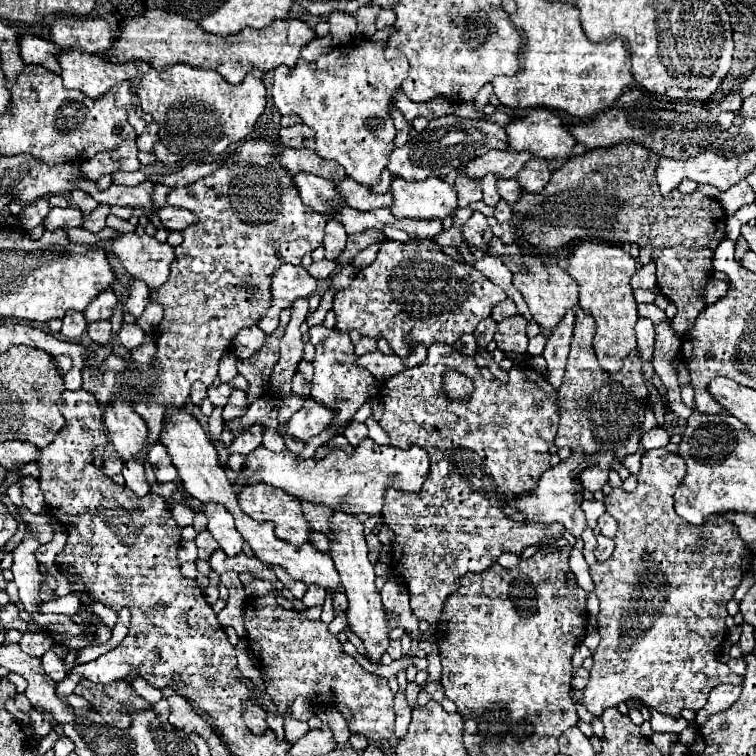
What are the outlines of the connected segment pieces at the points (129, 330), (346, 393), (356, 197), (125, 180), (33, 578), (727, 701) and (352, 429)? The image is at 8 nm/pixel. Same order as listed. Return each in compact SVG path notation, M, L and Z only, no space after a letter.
M123 324L119 332L119 340L127 350L137 350L145 342L147 334L137 324Z
M311 326L309 338L311 344L315 346L315 360L313 360L315 376L311 380L311 400L321 402L327 408L333 408L335 416L329 428L333 432L339 432L347 426L349 420L353 420L353 414L361 408L361 404L365 404L371 398L369 386L375 384L375 376L367 368L357 366L357 354L353 352L353 344L347 334L335 328L329 330L325 326Z
M343 178L335 182L337 192L343 196L343 202L355 210L375 210L375 208L389 208L393 202L393 194L371 194L367 186L353 182L353 178Z
M135 170L135 172L115 172L115 174L111 174L111 178L113 178L113 184L121 184L121 186L137 186L137 184L141 184L143 180L145 180L145 174L143 174L143 170Z
M27 526L25 538L17 544L13 554L13 566L11 572L15 576L15 584L19 588L19 598L25 604L25 610L35 614L37 606L41 604L39 598L39 586L43 580L47 580L47 574L39 572L39 562L35 558L35 552L39 548L39 540L35 538L35 532Z
M719 684L717 688L711 690L709 700L707 700L707 704L703 706L703 710L695 714L693 724L697 724L697 728L705 726L705 722L707 722L707 718L709 718L711 714L715 714L715 712L725 712L727 708L731 708L731 706L735 704L735 700L739 698L739 694L741 694L741 686Z
M353 420L353 422L345 428L343 436L349 440L351 446L359 446L359 442L367 436L367 426L365 426L363 422L355 422L355 420Z

